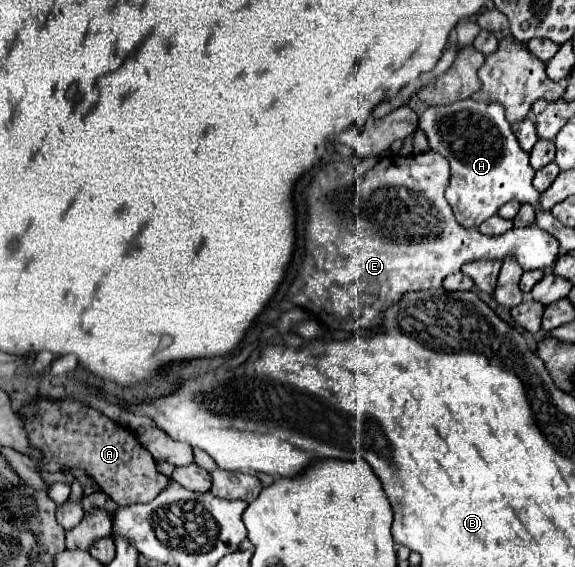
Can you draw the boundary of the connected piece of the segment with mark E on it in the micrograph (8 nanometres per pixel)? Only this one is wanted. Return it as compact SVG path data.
M429 150L429 152L421 152L421 154L411 154L411 156L385 156L381 158L375 168L367 170L363 176L355 176L353 172L353 166L347 166L343 162L333 162L333 164L323 164L315 176L309 180L309 184L305 186L303 194L305 194L305 234L303 234L303 244L305 244L305 254L301 258L301 268L297 270L297 276L295 280L291 282L289 290L287 290L287 300L291 300L293 304L313 312L315 316L323 318L323 326L327 330L337 330L337 332L353 332L357 328L361 330L371 330L371 328L379 328L381 322L383 322L383 310L387 308L387 304L395 304L405 292L411 292L411 290L429 290L431 286L433 288L439 288L443 278L447 274L453 274L453 272L459 272L461 266L465 262L473 262L473 260L503 260L505 256L515 256L519 266L523 270L551 270L557 256L559 256L559 242L545 230L541 230L539 226L533 226L533 228L511 228L509 232L501 234L501 236L485 236L481 232L477 232L477 228L463 228L457 220L455 220L455 214L449 206L449 202L445 200L445 188L449 184L449 162L439 156L437 152Z

